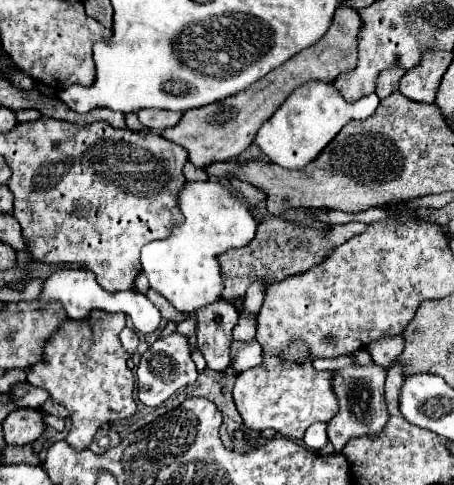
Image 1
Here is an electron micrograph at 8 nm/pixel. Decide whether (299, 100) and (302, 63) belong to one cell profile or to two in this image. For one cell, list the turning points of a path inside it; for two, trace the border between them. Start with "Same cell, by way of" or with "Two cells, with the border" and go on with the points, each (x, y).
Two cells, with the border (266, 122), (274, 115), (278, 107), (282, 106), (282, 103), (292, 94), (292, 91), (300, 85), (305, 85), (311, 80), (334, 80)

